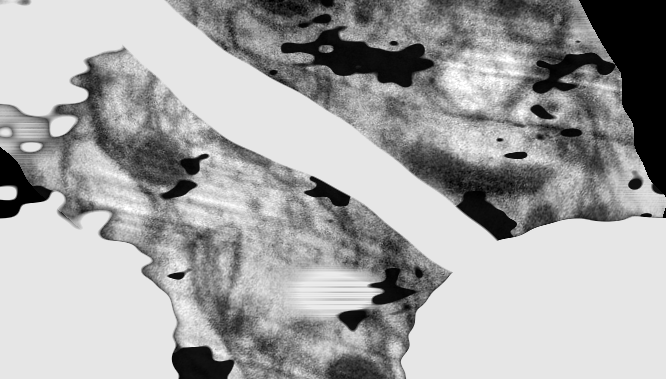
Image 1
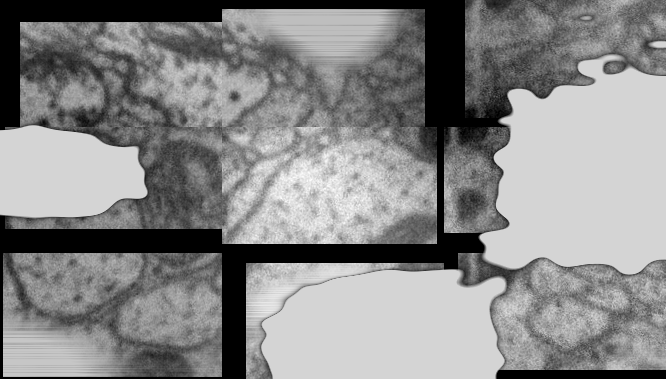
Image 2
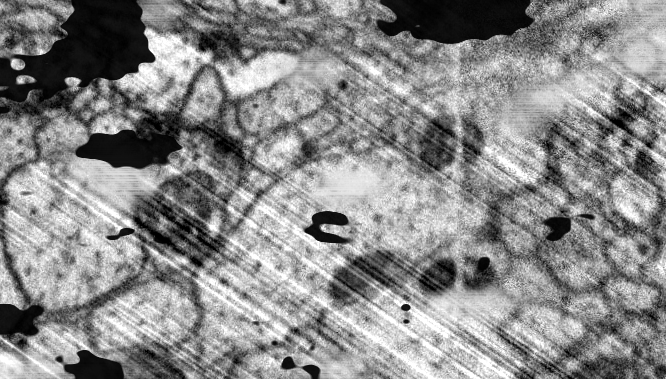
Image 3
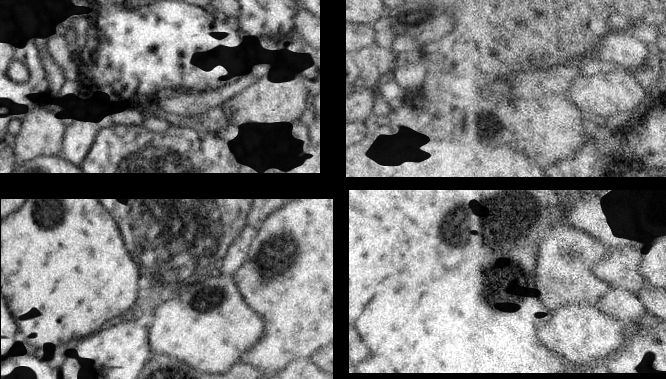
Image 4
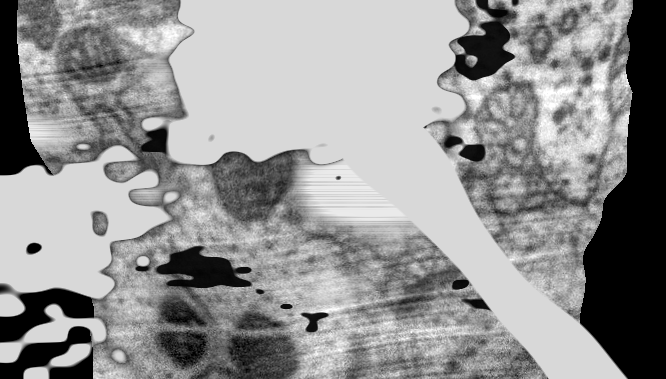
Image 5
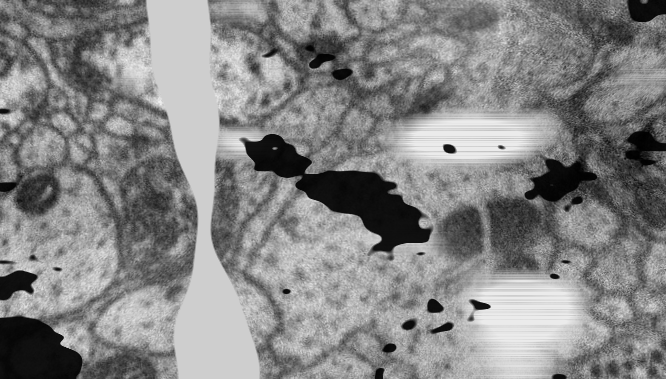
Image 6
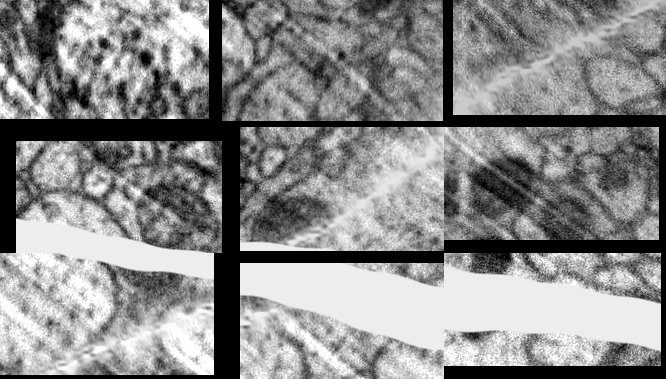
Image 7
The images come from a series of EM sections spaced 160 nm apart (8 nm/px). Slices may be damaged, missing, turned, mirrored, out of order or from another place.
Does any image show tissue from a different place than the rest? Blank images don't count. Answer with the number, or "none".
1

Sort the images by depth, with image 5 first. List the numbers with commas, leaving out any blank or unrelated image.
5, 7, 4, 6, 2, 3

